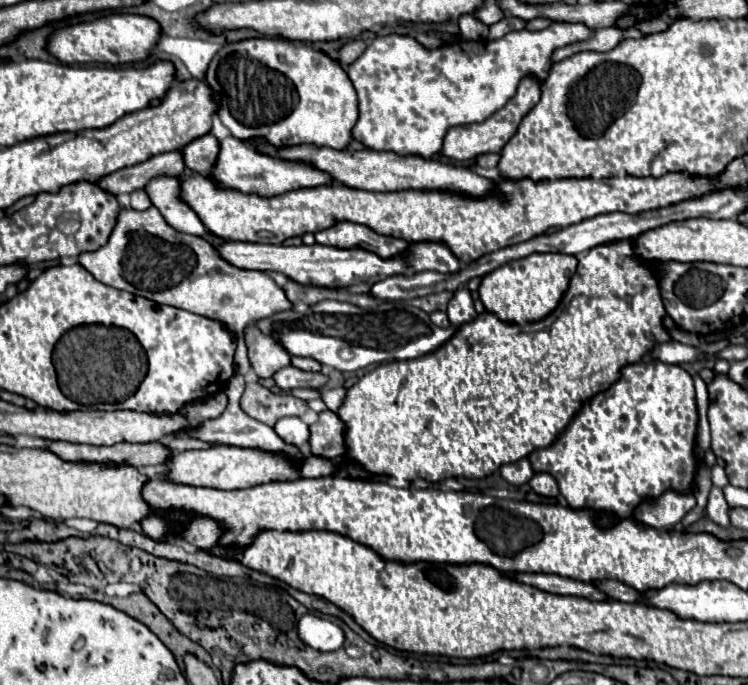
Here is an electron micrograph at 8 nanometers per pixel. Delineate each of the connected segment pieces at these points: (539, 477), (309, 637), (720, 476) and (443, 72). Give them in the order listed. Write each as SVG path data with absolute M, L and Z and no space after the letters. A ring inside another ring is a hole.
M545 472L535 474L533 480L529 482L529 486L531 486L533 492L539 494L539 496L545 496L545 498L557 498L557 496L559 496L557 482L553 480L553 476L549 476L549 474L545 474Z
M305 614L299 620L299 638L307 646L321 650L321 652L339 650L345 642L343 630L337 624L325 620L325 618L313 616L313 614Z
M718 464L711 468L711 480L714 486L720 488L723 488L729 483L724 468Z
M551 24L541 32L509 32L501 40L459 40L435 50L425 50L413 36L383 36L375 38L371 46L347 68L347 76L357 88L359 96L359 120L353 126L353 138L371 150L391 150L397 154L417 154L431 158L441 152L443 138L449 128L459 124L473 124L487 120L493 112L503 108L509 98L515 96L519 80L533 76L535 80L545 80L551 68L551 54L555 48L587 40L591 28L583 24Z

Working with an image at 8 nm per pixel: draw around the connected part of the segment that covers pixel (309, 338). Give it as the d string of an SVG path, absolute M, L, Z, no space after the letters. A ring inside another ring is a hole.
M323 300L317 302L307 314L297 310L283 310L269 318L257 320L255 326L275 338L291 356L307 356L325 366L355 372L369 364L393 362L393 360L411 360L435 352L443 346L455 332L457 326L439 328L429 320L429 314L407 304L407 302L379 302L377 310L365 310L349 302ZM347 348L353 352L351 360L343 360L339 350Z

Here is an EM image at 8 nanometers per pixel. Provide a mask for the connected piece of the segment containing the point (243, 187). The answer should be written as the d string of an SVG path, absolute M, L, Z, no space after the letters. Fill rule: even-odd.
M227 136L221 142L221 152L217 158L217 164L211 172L211 176L223 186L223 188L233 188L241 190L245 194L259 194L259 196L279 196L291 190L299 188L315 188L315 186L325 186L333 182L333 178L305 162L293 162L293 160L283 160L277 156L269 156L263 152L257 152L253 146L247 142L241 142L233 136Z

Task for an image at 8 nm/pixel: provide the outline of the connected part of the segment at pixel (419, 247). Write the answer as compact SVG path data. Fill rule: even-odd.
M435 242L413 244L413 252L417 252L417 256L413 256L413 274L423 272L423 270L455 274L461 270L459 260L441 242L439 244L435 244Z

